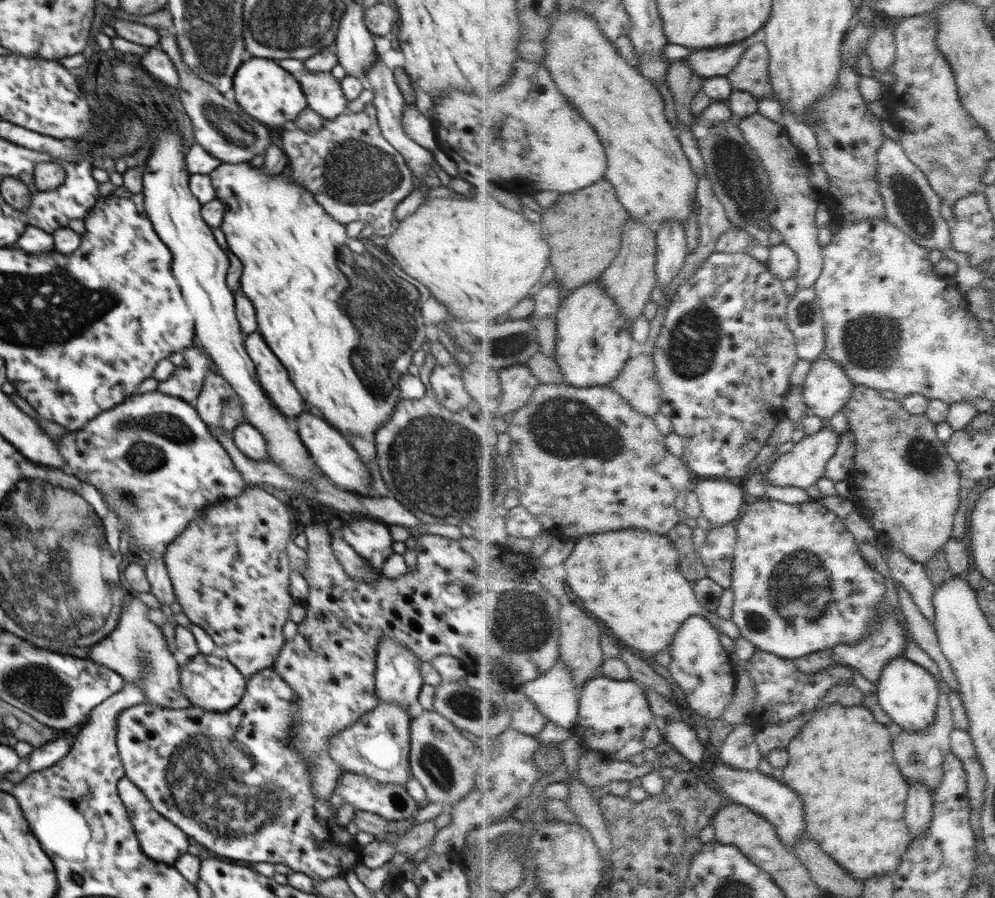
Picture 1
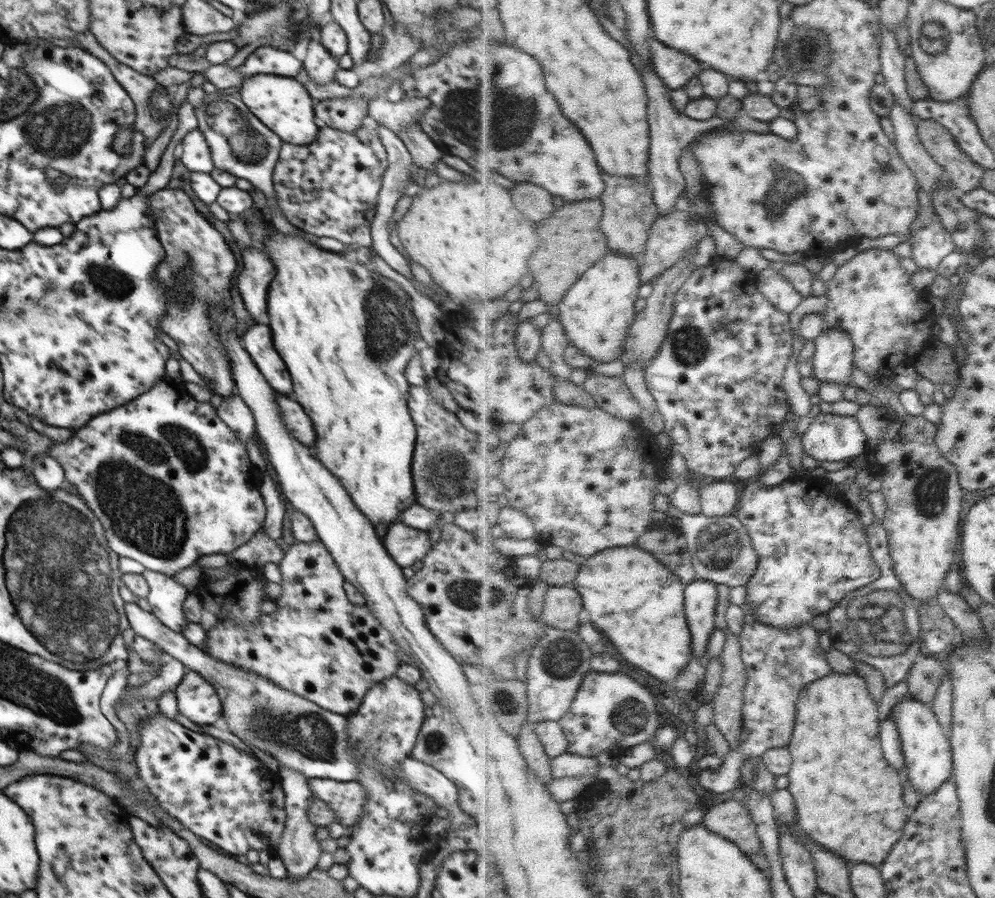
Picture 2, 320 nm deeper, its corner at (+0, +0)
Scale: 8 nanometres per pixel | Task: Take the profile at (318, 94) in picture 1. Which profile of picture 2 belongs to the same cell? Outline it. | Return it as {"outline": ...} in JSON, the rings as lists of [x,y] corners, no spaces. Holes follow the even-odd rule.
{"outline":[[[310,40],[303,68],[314,82],[328,84],[335,80],[339,59],[332,56],[319,40]]]}

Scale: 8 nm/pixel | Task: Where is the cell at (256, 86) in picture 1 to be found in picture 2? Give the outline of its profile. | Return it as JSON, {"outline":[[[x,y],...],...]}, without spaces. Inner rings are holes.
{"outline":[[[272,74],[244,77],[240,82],[241,101],[260,122],[276,133],[284,143],[308,145],[317,139],[320,123],[315,118],[315,100],[297,78],[280,78]]]}

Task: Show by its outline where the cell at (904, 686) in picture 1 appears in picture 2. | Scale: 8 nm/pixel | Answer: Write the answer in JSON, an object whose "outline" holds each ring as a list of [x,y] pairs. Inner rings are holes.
{"outline":[[[913,694],[894,709],[892,716],[901,730],[906,755],[907,780],[922,797],[926,794],[934,794],[954,775],[954,754],[950,738],[944,733],[930,704],[916,698]]]}

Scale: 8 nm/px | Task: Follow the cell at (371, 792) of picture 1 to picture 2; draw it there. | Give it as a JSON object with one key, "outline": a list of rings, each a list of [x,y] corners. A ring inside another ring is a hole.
{"outline":[[[310,778],[309,786],[314,797],[335,810],[342,826],[353,826],[359,821],[367,798],[364,787],[357,780],[340,782],[329,778]]]}

